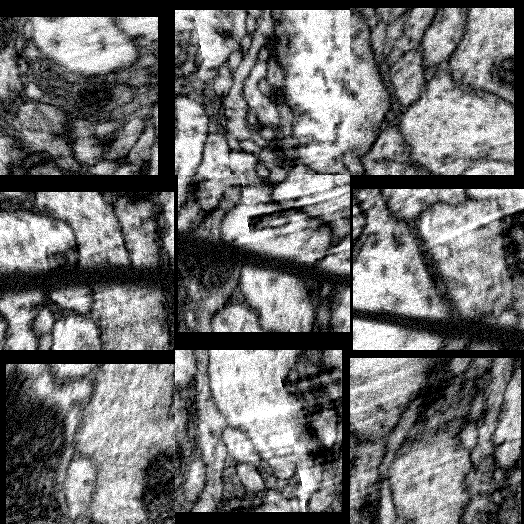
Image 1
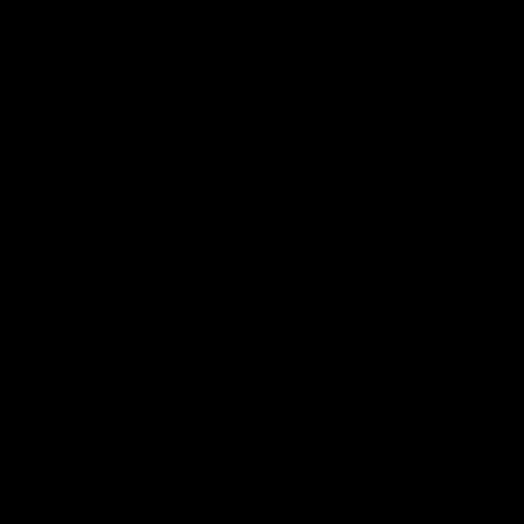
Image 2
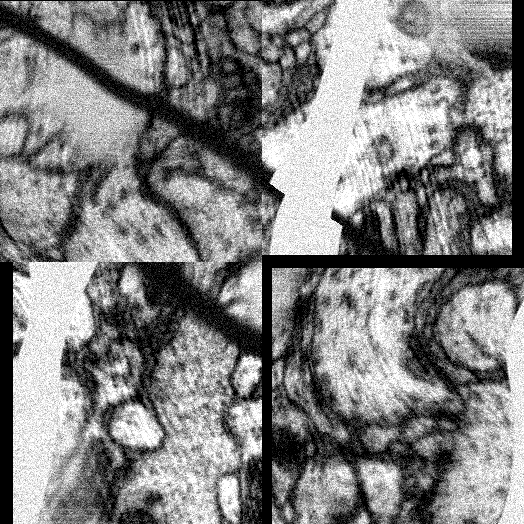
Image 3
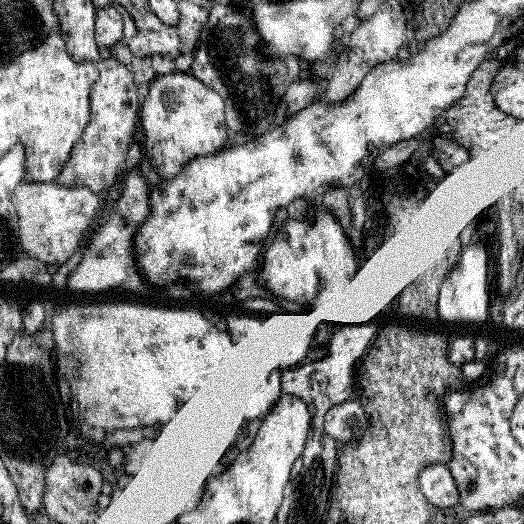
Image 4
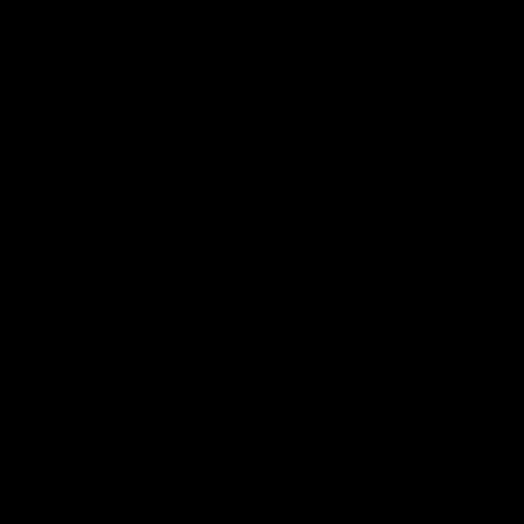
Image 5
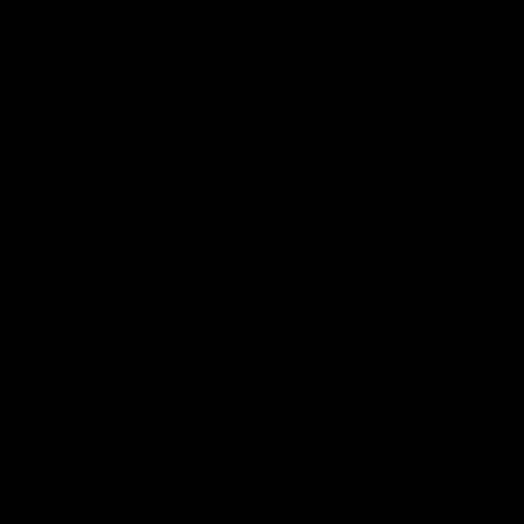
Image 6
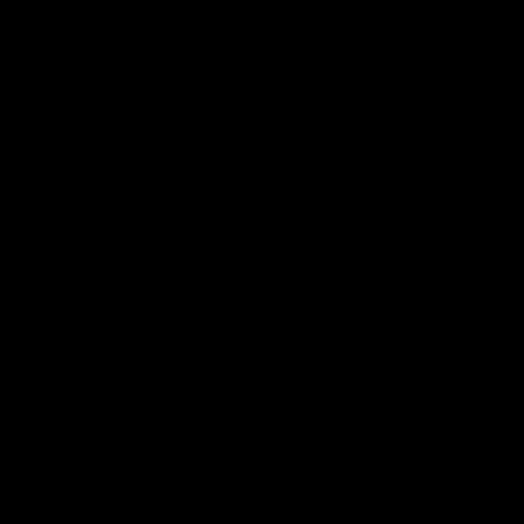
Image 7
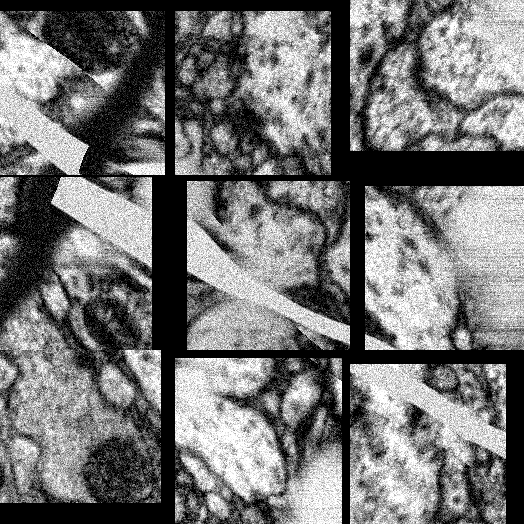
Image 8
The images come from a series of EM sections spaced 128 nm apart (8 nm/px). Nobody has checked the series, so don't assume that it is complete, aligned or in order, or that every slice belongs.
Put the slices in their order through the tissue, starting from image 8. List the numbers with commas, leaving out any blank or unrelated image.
8, 1, 3, 4

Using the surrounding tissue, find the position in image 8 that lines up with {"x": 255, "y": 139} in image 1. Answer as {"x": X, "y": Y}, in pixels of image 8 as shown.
{"x": 231, "y": 101}

